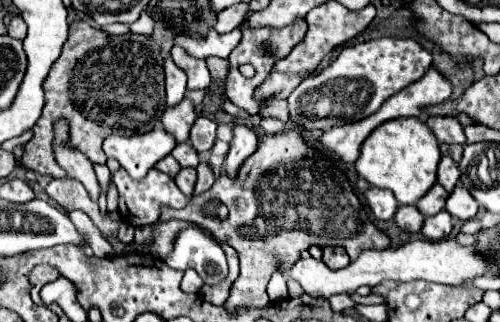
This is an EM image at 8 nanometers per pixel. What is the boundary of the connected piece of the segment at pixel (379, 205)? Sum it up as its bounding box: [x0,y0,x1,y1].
[365,188,399,220]

